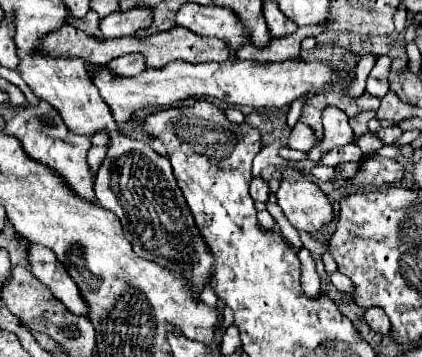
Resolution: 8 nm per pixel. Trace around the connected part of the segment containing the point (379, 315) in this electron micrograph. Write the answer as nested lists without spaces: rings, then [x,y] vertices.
[[[367,308],[365,310],[365,322],[371,326],[373,332],[377,334],[389,334],[389,328],[391,328],[391,322],[389,318],[385,316],[385,312],[381,308]]]

